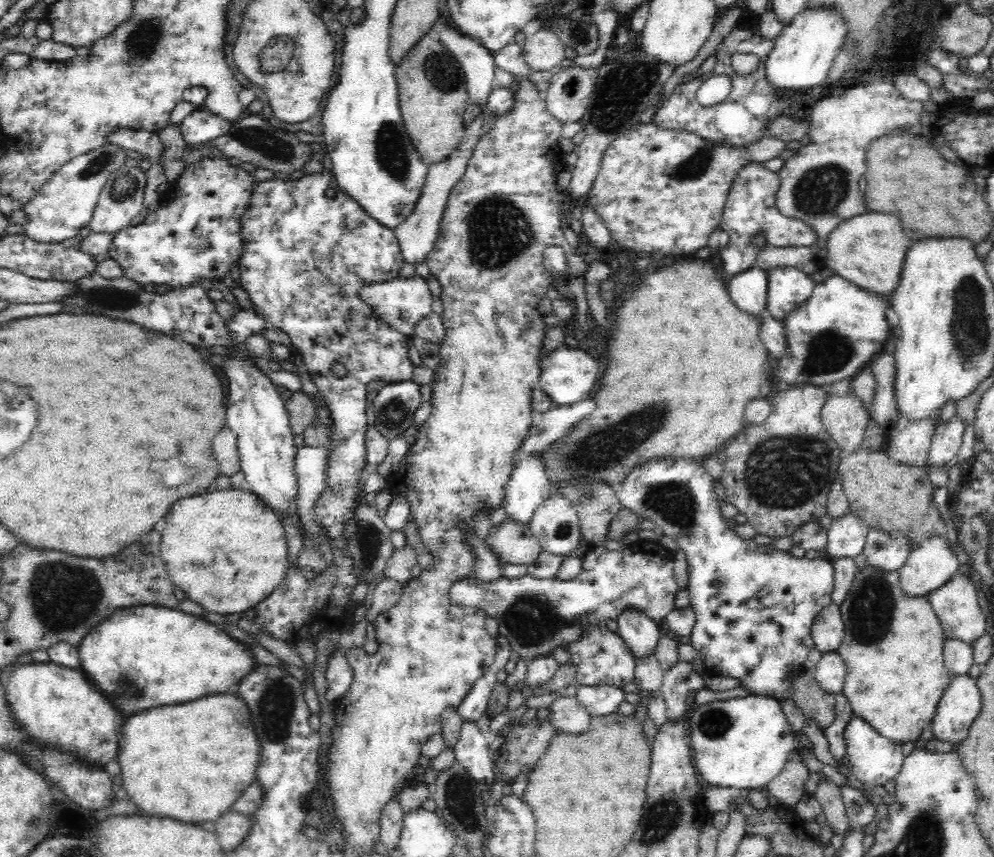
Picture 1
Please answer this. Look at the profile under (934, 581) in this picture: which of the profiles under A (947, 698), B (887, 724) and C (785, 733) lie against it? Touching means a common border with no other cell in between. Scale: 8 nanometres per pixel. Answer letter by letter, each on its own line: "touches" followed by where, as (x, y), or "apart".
A: apart
B: touches (903, 590)
C: apart

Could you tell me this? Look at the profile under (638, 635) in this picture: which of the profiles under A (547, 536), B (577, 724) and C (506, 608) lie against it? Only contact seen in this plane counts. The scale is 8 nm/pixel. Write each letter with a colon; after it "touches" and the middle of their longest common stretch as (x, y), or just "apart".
A: apart
B: apart
C: touches (640, 611)

